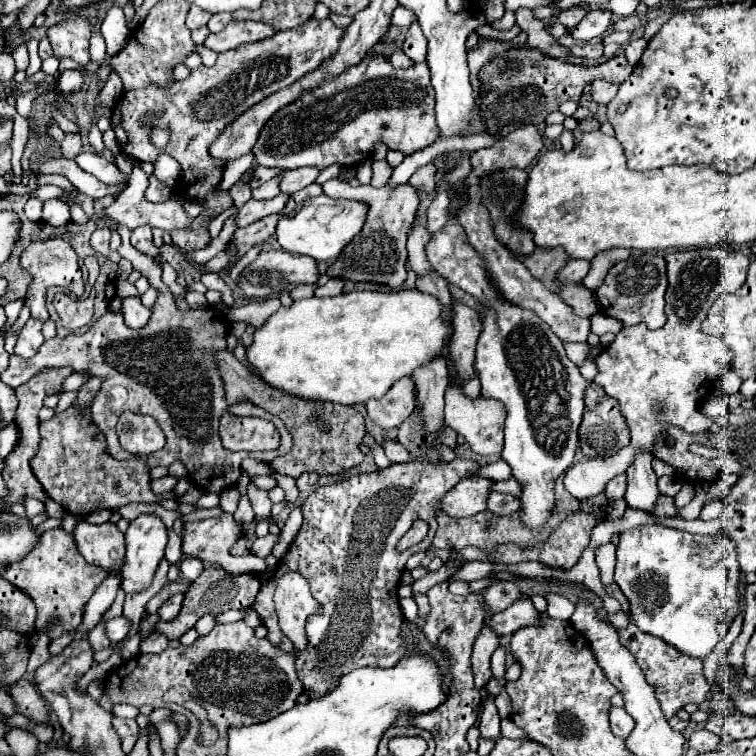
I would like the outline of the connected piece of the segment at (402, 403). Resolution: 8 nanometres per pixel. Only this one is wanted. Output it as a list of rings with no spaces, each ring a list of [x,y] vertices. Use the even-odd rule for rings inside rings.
[[[411,376],[397,380],[383,398],[369,400],[365,408],[369,418],[383,430],[399,428],[399,424],[415,410],[415,384]]]

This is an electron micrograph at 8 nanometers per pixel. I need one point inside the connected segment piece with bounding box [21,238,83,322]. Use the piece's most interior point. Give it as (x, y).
(51, 263)

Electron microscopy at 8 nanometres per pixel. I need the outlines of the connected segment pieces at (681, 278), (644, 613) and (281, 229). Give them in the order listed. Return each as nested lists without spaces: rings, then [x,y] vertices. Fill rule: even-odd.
[[[727,248],[679,250],[669,252],[665,260],[669,276],[665,294],[667,324],[659,330],[649,330],[645,324],[627,326],[595,360],[599,372],[593,382],[601,384],[605,394],[619,402],[621,414],[631,430],[631,444],[615,456],[581,460],[567,470],[563,478],[565,488],[579,500],[601,494],[611,478],[625,474],[633,464],[637,450],[643,448],[645,452],[651,452],[657,432],[665,428],[665,420],[691,434],[707,432],[713,424],[711,418],[699,414],[697,406],[711,394],[717,378],[731,370],[731,350],[727,350],[717,336],[705,334],[701,322],[721,294],[731,294],[745,284],[751,260],[745,254]],[[655,404],[661,408],[661,414],[657,414]]]
[[[657,522],[635,526],[619,534],[615,582],[631,604],[631,622],[639,630],[661,638],[663,642],[685,652],[687,656],[705,658],[715,648],[715,644],[725,638],[733,618],[737,618],[743,610],[739,594],[741,580],[743,576],[737,562],[735,542],[727,534],[699,536]]]
[[[317,196],[301,202],[295,210],[281,216],[277,222],[277,240],[279,246],[291,254],[311,256],[313,260],[335,260],[339,252],[351,242],[355,234],[361,232],[367,220],[369,204],[357,200],[343,200],[343,198],[329,198]]]

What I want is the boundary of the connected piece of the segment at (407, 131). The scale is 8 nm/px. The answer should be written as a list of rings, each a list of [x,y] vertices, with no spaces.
[[[367,54],[359,64],[343,70],[339,76],[325,80],[317,88],[303,92],[295,102],[283,106],[259,132],[257,144],[251,150],[259,166],[267,168],[301,168],[317,166],[319,170],[339,164],[341,168],[353,168],[373,156],[375,144],[383,142],[387,150],[399,150],[405,156],[431,146],[439,138],[439,126],[435,124],[435,90],[431,88],[429,68],[425,62],[415,62],[409,68],[393,68],[385,54]]]

